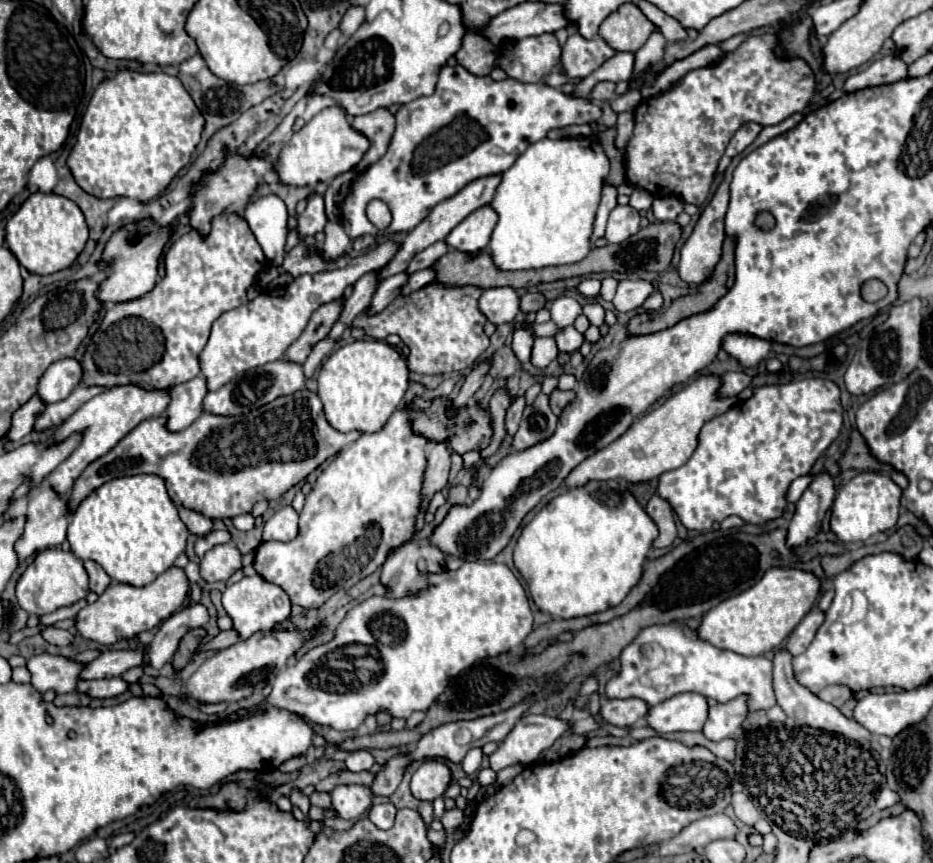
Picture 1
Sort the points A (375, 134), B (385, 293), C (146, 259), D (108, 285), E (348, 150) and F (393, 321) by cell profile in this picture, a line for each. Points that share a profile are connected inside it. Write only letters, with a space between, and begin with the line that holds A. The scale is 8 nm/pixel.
A
B
C D
E
F

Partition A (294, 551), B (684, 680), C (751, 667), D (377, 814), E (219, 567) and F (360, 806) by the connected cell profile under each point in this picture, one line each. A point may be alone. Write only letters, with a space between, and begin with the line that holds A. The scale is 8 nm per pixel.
A
B C
D
E
F

